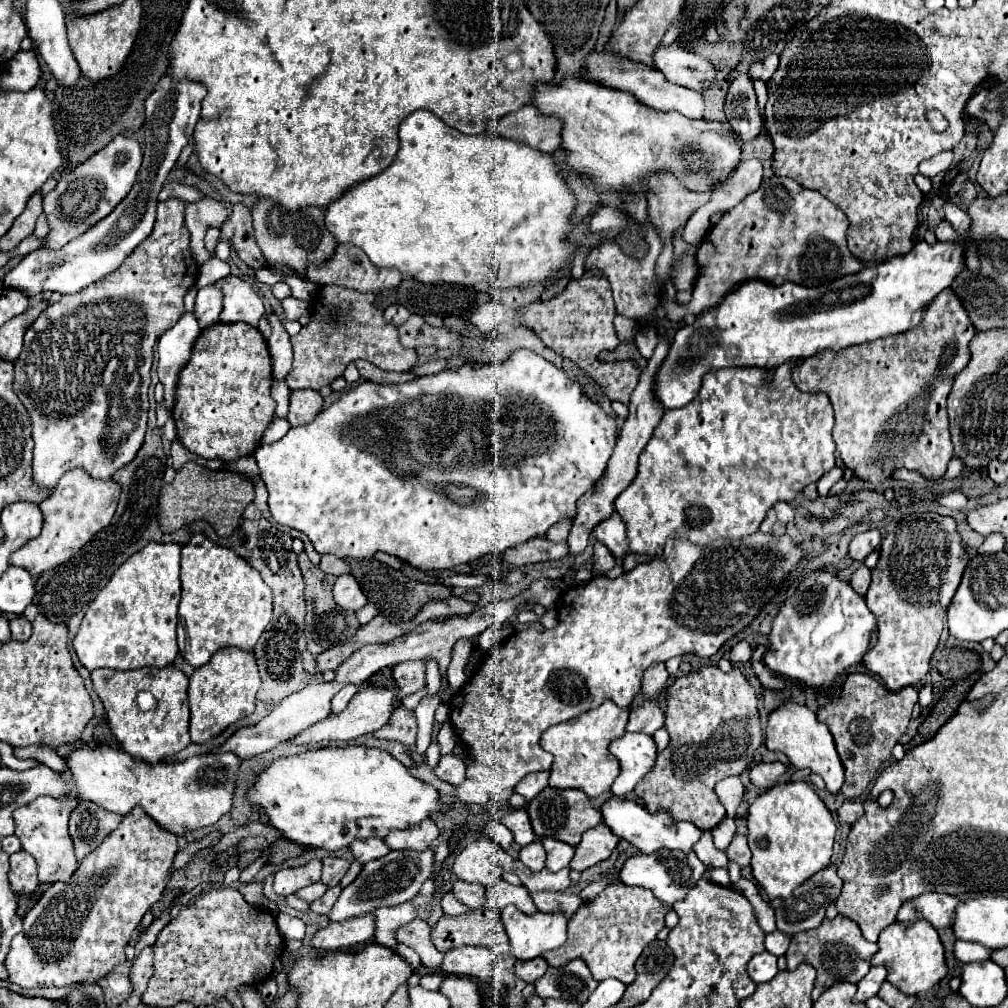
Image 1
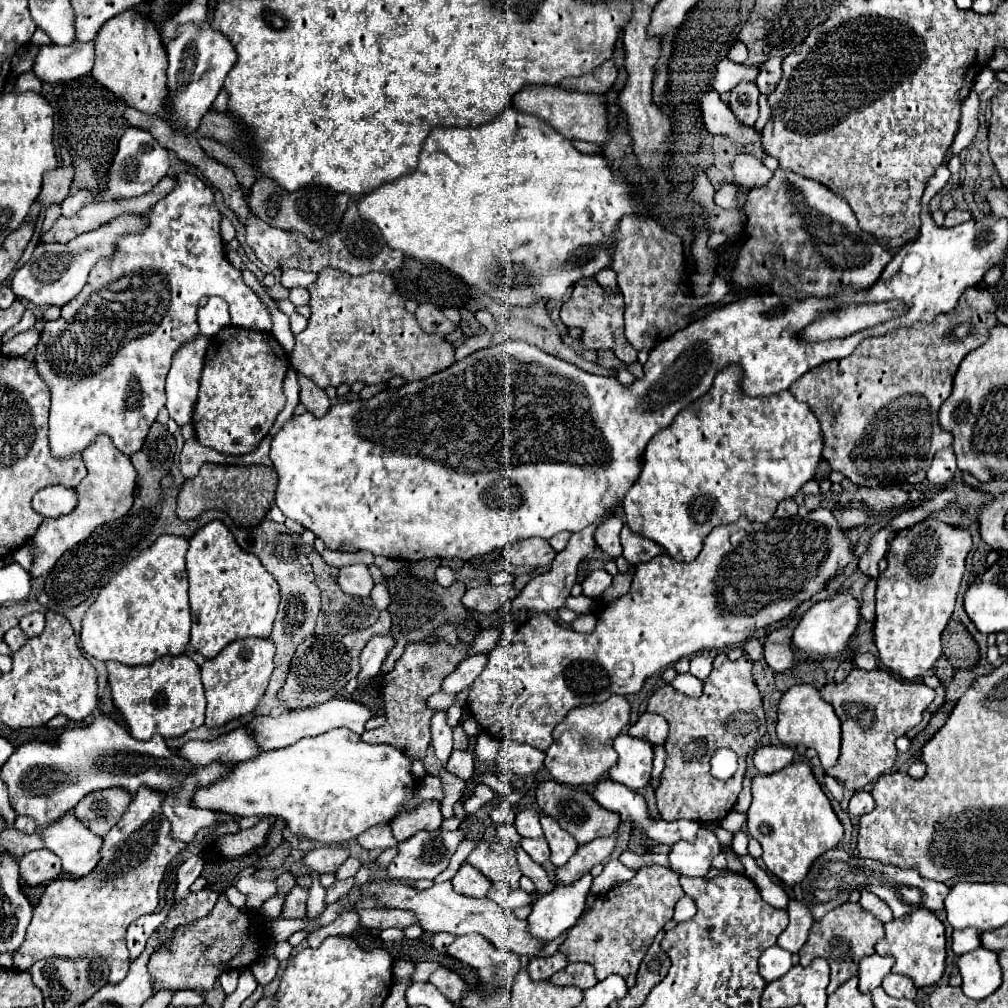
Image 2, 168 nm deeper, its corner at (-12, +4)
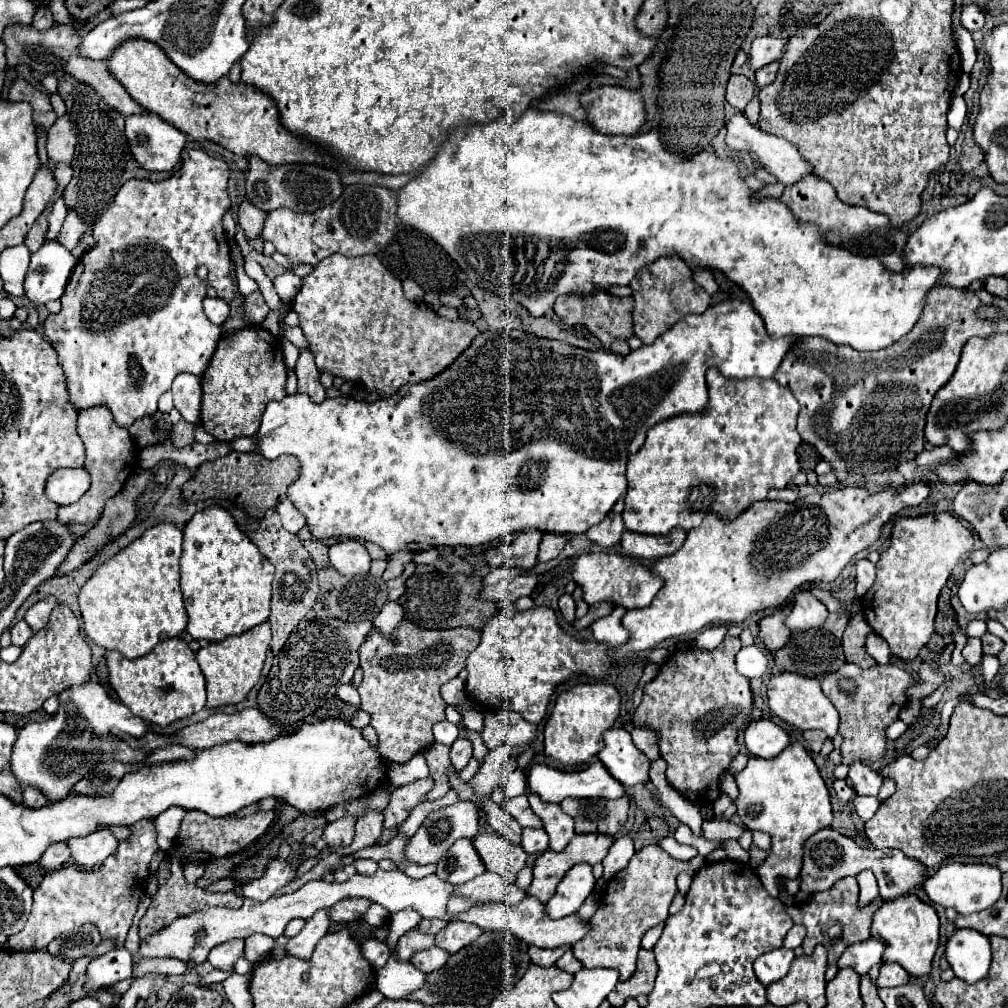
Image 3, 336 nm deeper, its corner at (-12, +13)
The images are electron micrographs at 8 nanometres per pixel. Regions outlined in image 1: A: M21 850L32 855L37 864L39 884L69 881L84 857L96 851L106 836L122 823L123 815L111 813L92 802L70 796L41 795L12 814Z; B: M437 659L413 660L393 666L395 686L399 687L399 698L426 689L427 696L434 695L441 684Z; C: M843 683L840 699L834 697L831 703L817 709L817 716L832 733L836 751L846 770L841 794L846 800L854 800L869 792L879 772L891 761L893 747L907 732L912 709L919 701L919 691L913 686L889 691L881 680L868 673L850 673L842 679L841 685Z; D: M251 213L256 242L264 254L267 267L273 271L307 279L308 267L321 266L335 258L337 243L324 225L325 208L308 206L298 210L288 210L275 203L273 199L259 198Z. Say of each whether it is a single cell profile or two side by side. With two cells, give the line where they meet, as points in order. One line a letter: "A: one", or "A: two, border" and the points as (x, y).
A: two, border (79, 800), (70, 813), (68, 820), (68, 831), (72, 840), (74, 856), (78, 862)
B: two, border (423, 660), (425, 674), (426, 688)
C: one
D: one

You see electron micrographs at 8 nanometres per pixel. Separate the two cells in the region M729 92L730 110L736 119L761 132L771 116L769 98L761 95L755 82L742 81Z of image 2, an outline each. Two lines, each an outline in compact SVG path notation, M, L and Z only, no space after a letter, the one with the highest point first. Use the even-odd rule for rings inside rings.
M742 81L730 92L729 106L736 119L748 126L754 126L759 114L761 95L755 82Z
M764 95L759 97L759 114L758 119L754 122L754 127L759 132L764 128L765 123L768 122L769 116L771 116L771 109L769 106L769 98Z

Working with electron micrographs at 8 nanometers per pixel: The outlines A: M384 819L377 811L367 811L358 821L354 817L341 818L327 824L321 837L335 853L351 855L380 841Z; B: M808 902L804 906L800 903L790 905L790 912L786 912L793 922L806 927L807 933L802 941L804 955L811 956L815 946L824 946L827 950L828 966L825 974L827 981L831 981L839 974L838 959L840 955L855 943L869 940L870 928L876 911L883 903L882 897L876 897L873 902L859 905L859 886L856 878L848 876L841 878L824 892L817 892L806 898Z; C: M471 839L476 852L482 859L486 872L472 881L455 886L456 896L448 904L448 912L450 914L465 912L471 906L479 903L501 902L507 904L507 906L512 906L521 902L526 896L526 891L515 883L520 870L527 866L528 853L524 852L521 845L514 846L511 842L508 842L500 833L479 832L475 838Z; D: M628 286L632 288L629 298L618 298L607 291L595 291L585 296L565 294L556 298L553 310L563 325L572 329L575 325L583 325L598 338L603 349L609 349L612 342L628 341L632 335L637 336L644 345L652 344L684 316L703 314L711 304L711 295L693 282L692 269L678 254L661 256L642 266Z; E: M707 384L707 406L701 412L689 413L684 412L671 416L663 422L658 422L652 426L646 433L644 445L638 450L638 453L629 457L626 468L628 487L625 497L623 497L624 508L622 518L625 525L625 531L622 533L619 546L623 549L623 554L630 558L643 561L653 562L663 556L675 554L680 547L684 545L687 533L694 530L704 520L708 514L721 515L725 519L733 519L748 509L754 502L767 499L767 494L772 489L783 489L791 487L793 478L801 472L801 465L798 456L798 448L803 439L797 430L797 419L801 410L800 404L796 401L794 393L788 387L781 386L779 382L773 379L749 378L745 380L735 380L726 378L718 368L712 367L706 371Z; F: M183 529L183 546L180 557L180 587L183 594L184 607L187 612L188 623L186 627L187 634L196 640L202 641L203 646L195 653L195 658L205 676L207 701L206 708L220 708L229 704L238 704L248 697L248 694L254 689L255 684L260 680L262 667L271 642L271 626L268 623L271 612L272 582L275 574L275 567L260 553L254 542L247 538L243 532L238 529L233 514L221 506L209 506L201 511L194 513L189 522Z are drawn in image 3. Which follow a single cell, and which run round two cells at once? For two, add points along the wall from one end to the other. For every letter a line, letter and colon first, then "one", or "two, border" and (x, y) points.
A: two, border (356, 821), (352, 841), (345, 847), (339, 846), (334, 850)
B: one
C: two, border (486, 871), (497, 873), (509, 883), (514, 884)
D: two, border (631, 296), (631, 315), (633, 334)
E: two, border (625, 529), (657, 535), (667, 535), (675, 528), (681, 528), (687, 532)
F: two, border (267, 621), (257, 623), (240, 634), (228, 635), (219, 641), (203, 644)

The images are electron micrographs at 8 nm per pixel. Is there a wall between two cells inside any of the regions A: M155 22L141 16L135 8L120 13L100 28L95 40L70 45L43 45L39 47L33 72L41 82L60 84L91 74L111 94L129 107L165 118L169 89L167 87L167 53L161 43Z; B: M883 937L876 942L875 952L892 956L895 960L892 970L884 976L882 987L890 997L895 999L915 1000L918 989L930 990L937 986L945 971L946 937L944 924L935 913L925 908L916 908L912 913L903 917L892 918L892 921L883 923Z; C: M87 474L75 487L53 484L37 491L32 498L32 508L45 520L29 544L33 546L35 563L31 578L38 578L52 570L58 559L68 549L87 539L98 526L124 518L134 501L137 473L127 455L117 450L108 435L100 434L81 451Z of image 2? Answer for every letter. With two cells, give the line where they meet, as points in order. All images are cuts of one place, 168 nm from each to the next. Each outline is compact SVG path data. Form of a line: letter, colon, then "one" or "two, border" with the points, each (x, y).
A: two, border (95, 40), (94, 61), (90, 70), (91, 73)
B: two, border (891, 972), (905, 974), (918, 988)
C: two, border (75, 487), (76, 504), (73, 509), (66, 514), (45, 518)

